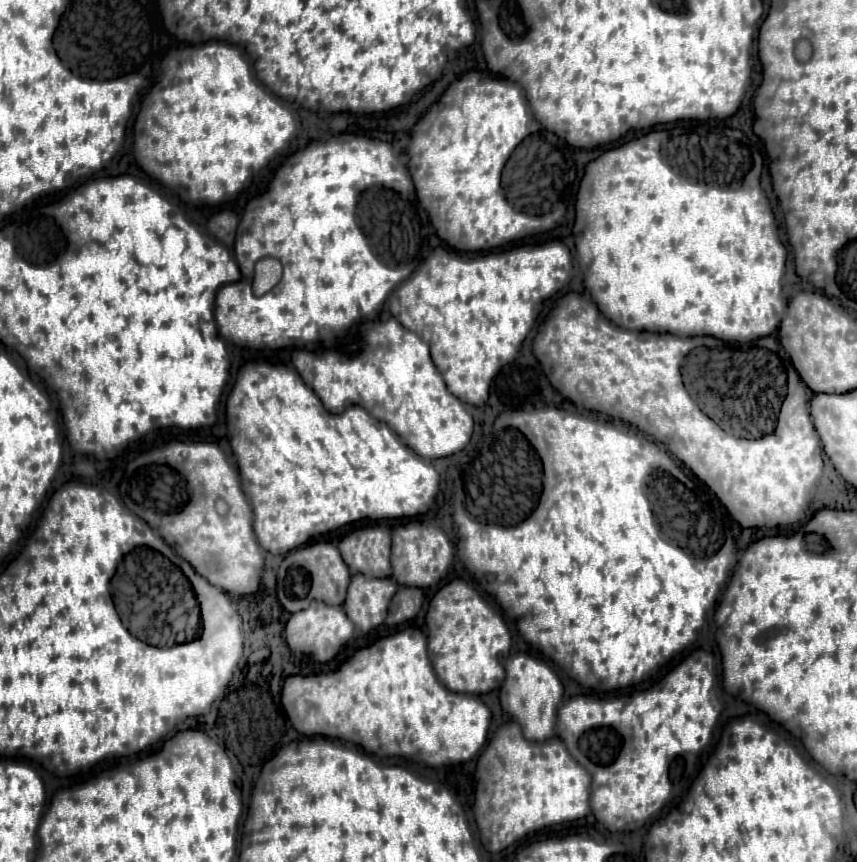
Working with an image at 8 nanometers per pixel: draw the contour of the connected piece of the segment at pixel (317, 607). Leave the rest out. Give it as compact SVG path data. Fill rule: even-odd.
M314 600L310 608L300 610L290 616L286 624L286 642L296 658L302 658L302 654L310 654L318 662L328 662L332 656L340 652L340 648L352 638L354 624L346 618L346 612L342 606L330 606L326 602Z

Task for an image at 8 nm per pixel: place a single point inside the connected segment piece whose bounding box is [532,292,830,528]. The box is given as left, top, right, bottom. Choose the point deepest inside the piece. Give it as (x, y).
(768, 482)

